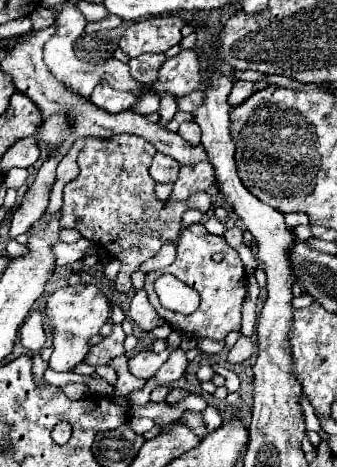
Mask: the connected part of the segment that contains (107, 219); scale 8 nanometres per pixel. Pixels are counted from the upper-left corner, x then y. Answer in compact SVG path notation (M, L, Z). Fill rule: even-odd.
M121 134L115 136L111 142L101 142L95 138L89 138L85 148L79 152L77 164L79 164L79 176L71 180L63 190L63 208L61 208L61 226L65 228L77 228L85 238L101 244L111 256L121 260L121 270L117 282L117 290L131 290L131 274L147 260L153 258L159 248L165 242L177 240L181 232L181 216L185 210L195 208L201 212L207 212L211 208L211 198L205 192L199 192L199 196L191 196L183 202L173 200L157 200L153 194L155 182L149 176L149 166L157 150L151 142L147 142L141 136L135 134Z

